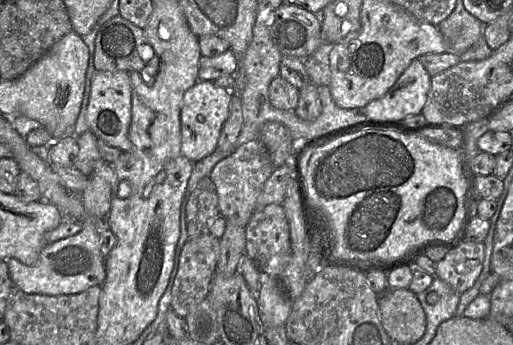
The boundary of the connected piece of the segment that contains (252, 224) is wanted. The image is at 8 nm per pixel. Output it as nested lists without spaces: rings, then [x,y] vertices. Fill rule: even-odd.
[[[269,204],[254,211],[246,227],[245,253],[257,264],[261,272],[280,280],[291,257],[289,224],[281,204]]]

